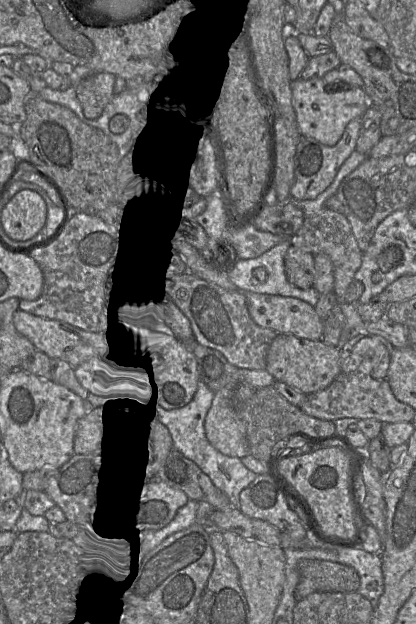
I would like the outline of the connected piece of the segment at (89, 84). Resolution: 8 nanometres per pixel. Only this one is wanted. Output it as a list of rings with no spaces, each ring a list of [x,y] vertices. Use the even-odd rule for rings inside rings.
[[[108,72],[90,75],[76,86],[77,97],[88,119],[97,119],[115,96],[116,76]]]

